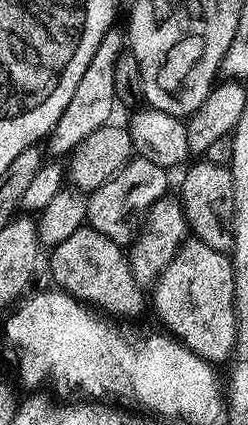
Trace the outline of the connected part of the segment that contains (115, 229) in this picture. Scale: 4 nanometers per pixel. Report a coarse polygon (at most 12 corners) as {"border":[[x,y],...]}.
{"border":[[134,157],[88,192],[88,226],[128,245],[170,172]]}

